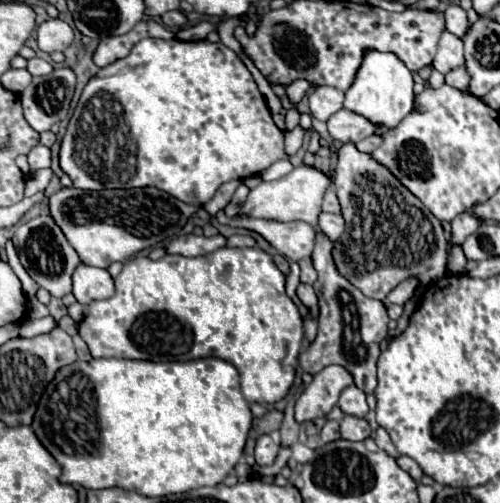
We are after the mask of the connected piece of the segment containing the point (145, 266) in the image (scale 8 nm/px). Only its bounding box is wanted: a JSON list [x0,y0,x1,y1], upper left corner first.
[79,247,303,403]

